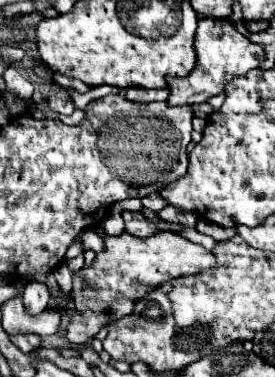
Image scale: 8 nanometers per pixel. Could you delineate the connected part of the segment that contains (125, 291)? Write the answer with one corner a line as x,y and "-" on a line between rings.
160,231
152,237
140,239
130,233
106,237
106,251
96,255
96,261
74,275
74,307
76,315
66,327
66,337
74,345
88,345
102,325
128,315
136,299
146,297
162,281
196,275
216,267
216,255
198,243
184,239
172,231

